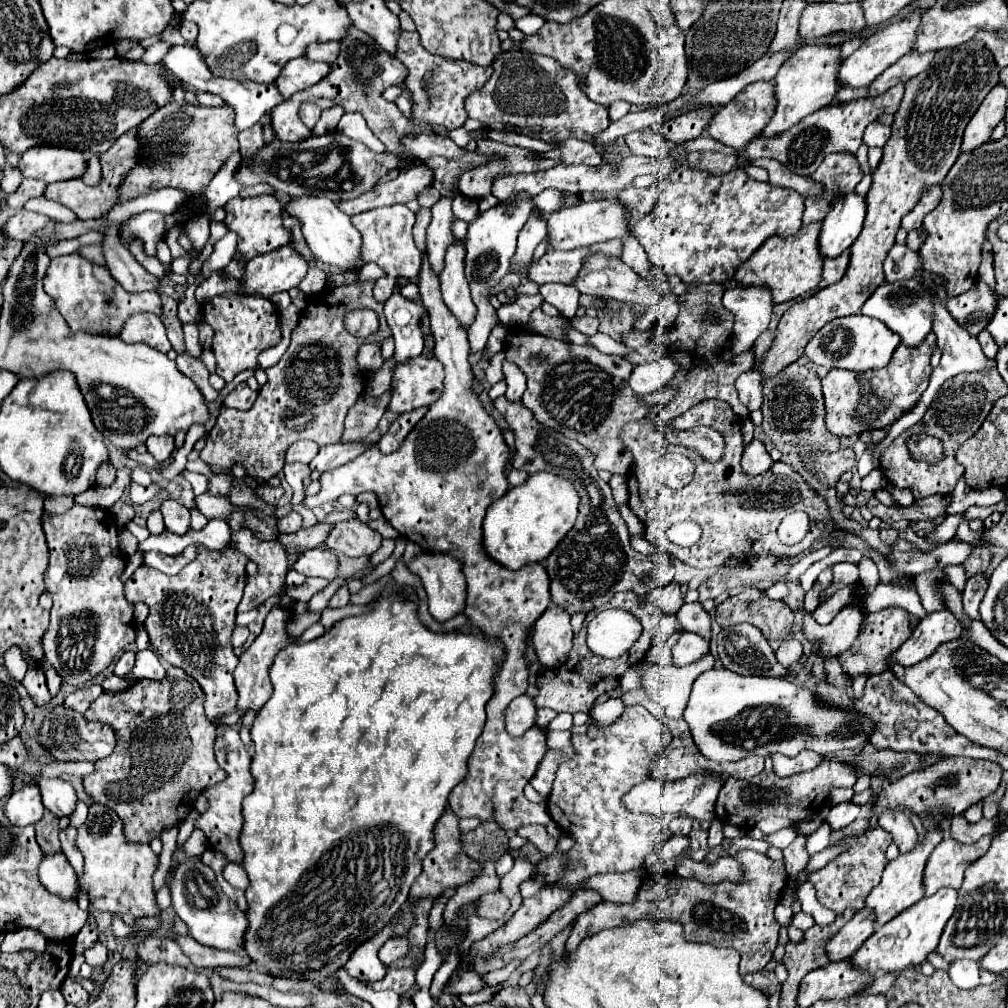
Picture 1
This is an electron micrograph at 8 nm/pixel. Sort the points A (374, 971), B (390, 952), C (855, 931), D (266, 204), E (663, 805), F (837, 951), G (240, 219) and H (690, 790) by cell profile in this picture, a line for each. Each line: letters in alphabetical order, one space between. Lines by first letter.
A
B
C F
D G
E H

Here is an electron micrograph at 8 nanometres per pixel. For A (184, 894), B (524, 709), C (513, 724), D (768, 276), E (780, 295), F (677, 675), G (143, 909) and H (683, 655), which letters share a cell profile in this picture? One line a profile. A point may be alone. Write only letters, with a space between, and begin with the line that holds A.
A
B C
D E
F
G
H

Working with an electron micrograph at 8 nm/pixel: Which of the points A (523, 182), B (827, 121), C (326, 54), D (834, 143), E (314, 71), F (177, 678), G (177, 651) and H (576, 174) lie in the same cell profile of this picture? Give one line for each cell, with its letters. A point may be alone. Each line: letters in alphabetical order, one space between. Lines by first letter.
A H
B D
C
E
F
G

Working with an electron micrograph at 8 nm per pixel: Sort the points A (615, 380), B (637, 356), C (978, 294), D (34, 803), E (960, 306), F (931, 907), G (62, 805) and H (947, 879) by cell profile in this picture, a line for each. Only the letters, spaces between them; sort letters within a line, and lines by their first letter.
A
B
C E
D
F
G
H

